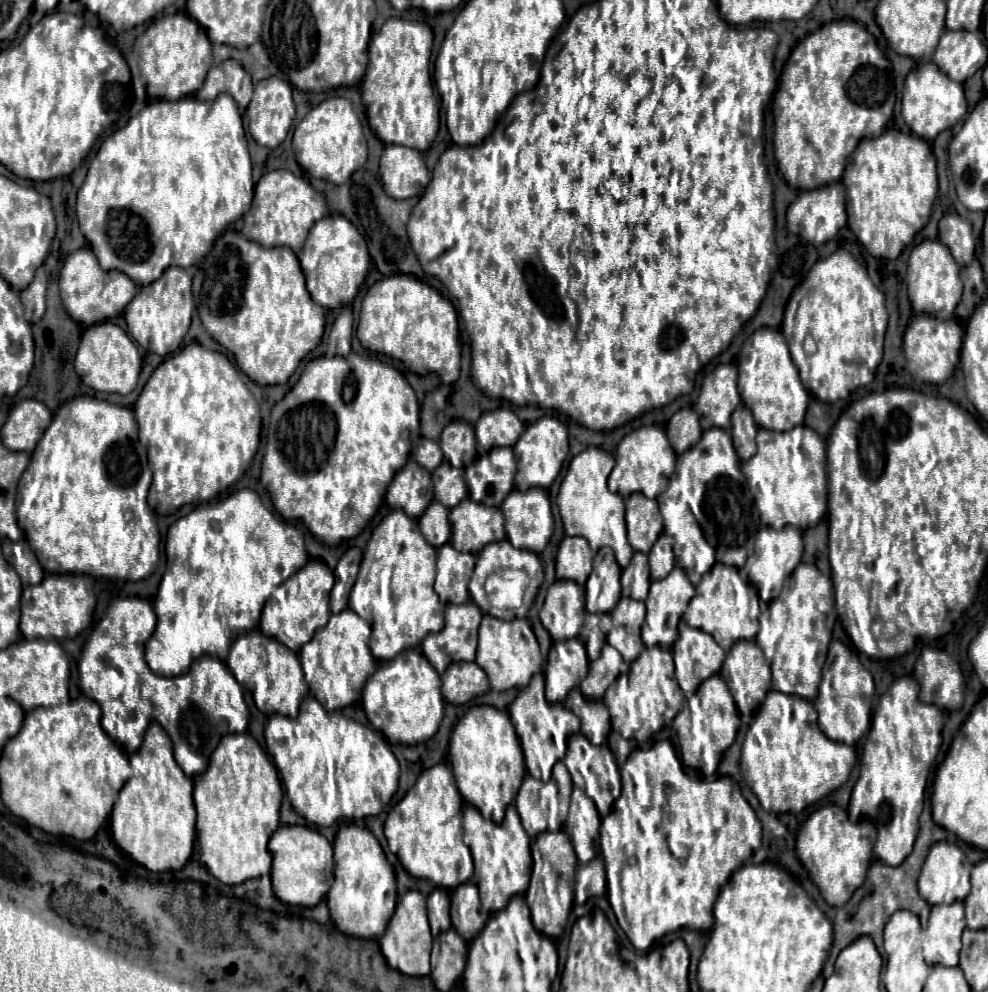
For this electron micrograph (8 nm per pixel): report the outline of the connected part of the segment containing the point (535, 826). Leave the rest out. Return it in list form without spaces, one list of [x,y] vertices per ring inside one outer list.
[[[527,775],[523,779],[523,785],[517,793],[517,799],[515,799],[515,807],[519,811],[519,817],[521,817],[521,823],[527,831],[527,835],[531,839],[535,839],[539,833],[543,831],[549,831],[548,827],[548,814],[549,814],[549,802],[547,799],[542,799],[543,804],[539,804],[539,789],[541,789],[541,781],[533,779],[531,775]]]

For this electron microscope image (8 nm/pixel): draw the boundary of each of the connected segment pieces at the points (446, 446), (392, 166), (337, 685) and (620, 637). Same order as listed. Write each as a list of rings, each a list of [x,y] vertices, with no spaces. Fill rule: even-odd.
[[[451,421],[439,439],[445,461],[456,468],[464,468],[474,461],[477,455],[475,442],[474,429],[465,421]]]
[[[387,145],[379,167],[383,189],[393,199],[417,197],[431,181],[423,155],[411,147]]]
[[[343,609],[337,615],[331,615],[329,623],[319,633],[319,671],[311,679],[309,691],[319,703],[329,709],[343,709],[355,703],[361,697],[365,679],[375,671],[375,659],[369,651],[371,627],[355,611]]]
[[[623,597],[611,611],[613,629],[607,635],[607,641],[623,655],[625,663],[631,663],[643,649],[641,625],[645,621],[645,603]]]

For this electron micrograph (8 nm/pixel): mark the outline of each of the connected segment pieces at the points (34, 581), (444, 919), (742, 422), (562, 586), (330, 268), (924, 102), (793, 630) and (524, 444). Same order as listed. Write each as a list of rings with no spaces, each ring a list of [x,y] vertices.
[[[4,540],[2,552],[5,559],[17,569],[23,587],[37,585],[43,580],[43,569],[26,541]]]
[[[435,889],[427,897],[427,915],[433,937],[437,937],[441,931],[447,931],[451,927],[449,919],[449,891],[447,889]]]
[[[737,407],[731,415],[731,435],[733,435],[733,445],[741,461],[747,461],[755,455],[755,435],[757,435],[757,425],[753,421],[753,415],[747,407]]]
[[[571,579],[555,581],[539,611],[543,627],[551,633],[553,641],[565,641],[577,637],[585,619],[585,589]]]
[[[333,213],[311,227],[311,235],[307,237],[303,251],[299,253],[299,263],[305,273],[311,299],[325,309],[335,309],[353,303],[359,285],[369,273],[371,259],[365,239],[363,235],[359,235],[357,227],[347,217]]]
[[[923,63],[911,69],[903,87],[903,119],[915,135],[925,141],[933,141],[939,133],[951,129],[965,115],[965,111],[967,101],[961,83],[947,79],[947,75],[943,75],[943,71],[935,67],[935,63]]]
[[[801,562],[801,565],[793,571],[793,575],[787,579],[781,595],[768,604],[767,611],[761,613],[760,617],[759,598],[761,597],[749,579],[743,581],[749,585],[749,617],[753,623],[757,623],[757,645],[763,649],[769,661],[773,659],[771,661],[773,689],[787,695],[801,695],[805,699],[815,699],[821,681],[821,667],[825,663],[831,631],[837,619],[831,579],[825,577],[815,565]]]
[[[541,417],[535,423],[531,423],[525,433],[519,437],[519,441],[513,447],[515,459],[517,459],[517,475],[515,483],[519,491],[527,491],[531,487],[543,487],[549,489],[555,477],[561,471],[561,465],[569,453],[569,439],[567,439],[567,427],[555,417]]]

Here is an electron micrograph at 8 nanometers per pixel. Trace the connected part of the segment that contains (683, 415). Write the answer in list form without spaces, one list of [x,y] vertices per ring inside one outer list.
[[[689,407],[679,409],[667,423],[667,437],[669,437],[671,447],[675,449],[677,455],[691,449],[701,437],[699,415]]]

